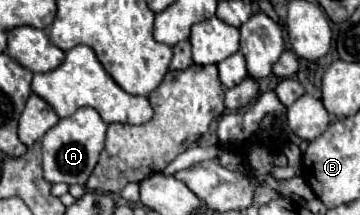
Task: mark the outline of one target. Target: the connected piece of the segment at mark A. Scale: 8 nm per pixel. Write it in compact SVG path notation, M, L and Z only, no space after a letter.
M82 107L74 115L64 117L58 121L56 127L52 127L42 137L42 159L44 159L44 179L50 183L68 183L68 185L86 185L102 149L104 149L104 137L106 137L106 123L102 121L100 113L92 107Z

